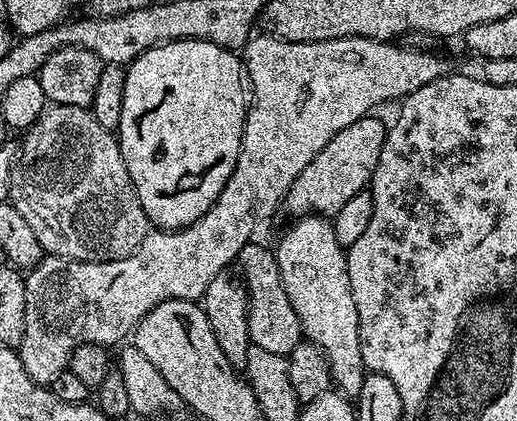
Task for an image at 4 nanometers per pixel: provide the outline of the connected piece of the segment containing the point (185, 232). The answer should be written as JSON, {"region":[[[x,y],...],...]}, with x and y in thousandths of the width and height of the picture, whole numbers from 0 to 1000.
{"region":[[[515,78],[485,88],[466,121],[468,138],[474,143],[474,188],[482,200],[482,252],[476,257],[470,287],[466,354],[458,373],[458,392],[451,401],[443,430],[435,430],[435,449],[427,449],[420,477],[412,477],[404,506],[397,506],[397,515],[373,525],[373,534],[352,539],[346,549],[286,546],[280,572],[273,572],[269,589],[240,615],[213,615],[201,625],[161,625],[155,615],[124,615],[112,606],[91,606],[75,627],[50,646],[48,800],[41,800],[33,831],[41,867],[48,876],[48,886],[56,886],[62,905],[97,914],[120,881],[135,874],[139,841],[157,819],[195,817],[215,824],[219,815],[228,812],[226,817],[232,817],[238,810],[234,805],[244,798],[248,803],[259,789],[261,774],[269,767],[273,753],[280,753],[280,743],[288,743],[288,734],[296,734],[311,715],[327,715],[329,710],[391,713],[397,686],[404,686],[404,667],[412,667],[412,658],[433,651],[445,637],[439,632],[445,625],[449,632],[460,618],[466,591],[474,591],[474,582],[495,565],[493,546],[538,492],[542,499],[544,485],[553,475],[559,439],[567,439],[567,430],[574,430],[574,411],[582,411],[582,401],[590,401],[590,392],[598,392],[598,382],[605,382],[605,373],[613,373],[613,363],[621,363],[621,354],[629,354],[629,344],[636,344],[636,335],[644,335],[644,325],[652,325],[652,316],[660,316],[660,306],[675,306],[675,297],[683,297],[691,285],[712,280],[723,266],[718,264],[723,254],[733,254],[739,245],[752,242],[754,235],[778,238],[781,230],[799,223],[807,211],[814,211],[814,202],[830,202],[830,192],[867,176],[868,159],[865,159],[863,145],[853,133],[839,131],[834,121],[801,121],[795,112],[770,112],[772,107],[764,97],[700,93],[698,88],[631,93],[629,97],[605,97],[603,102],[569,102],[557,93],[534,93],[530,83]]]}

